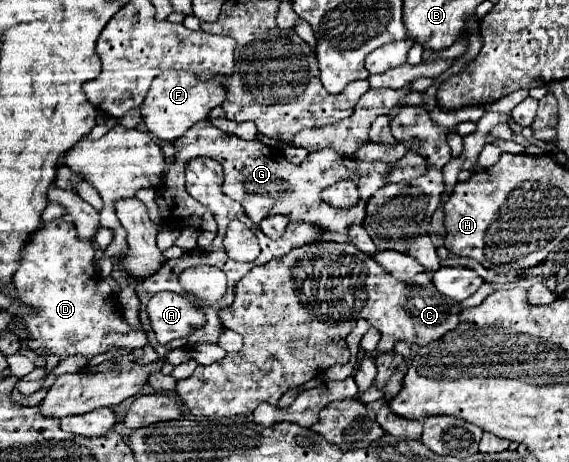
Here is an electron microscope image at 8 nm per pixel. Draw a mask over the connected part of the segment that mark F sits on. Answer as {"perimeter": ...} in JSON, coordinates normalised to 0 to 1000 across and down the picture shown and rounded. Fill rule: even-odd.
{"perimeter":[[[329,154],[283,158],[265,180],[265,193],[248,227],[248,253],[255,262],[258,284],[265,284],[269,297],[286,305],[308,305],[322,297],[322,288],[336,279],[346,262],[364,258],[367,240],[388,227],[392,214],[395,214],[395,193],[381,175],[353,175]]]}

